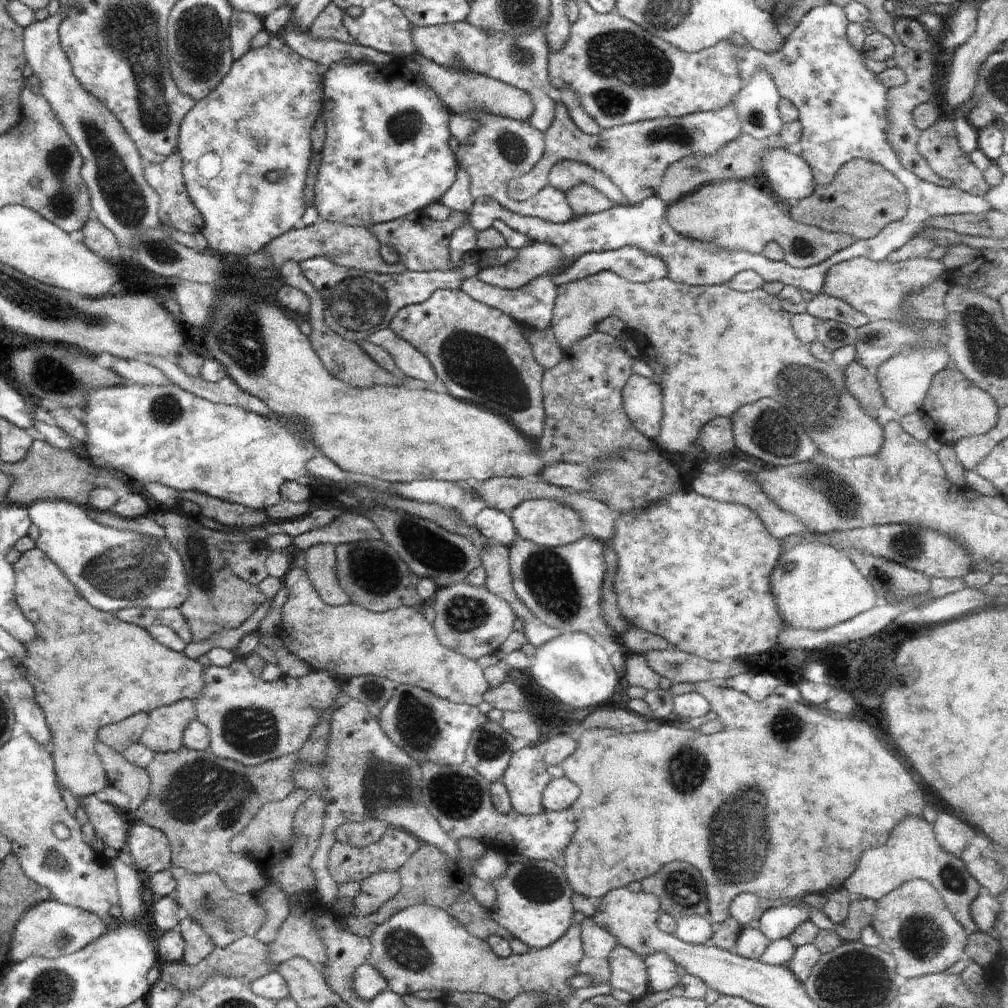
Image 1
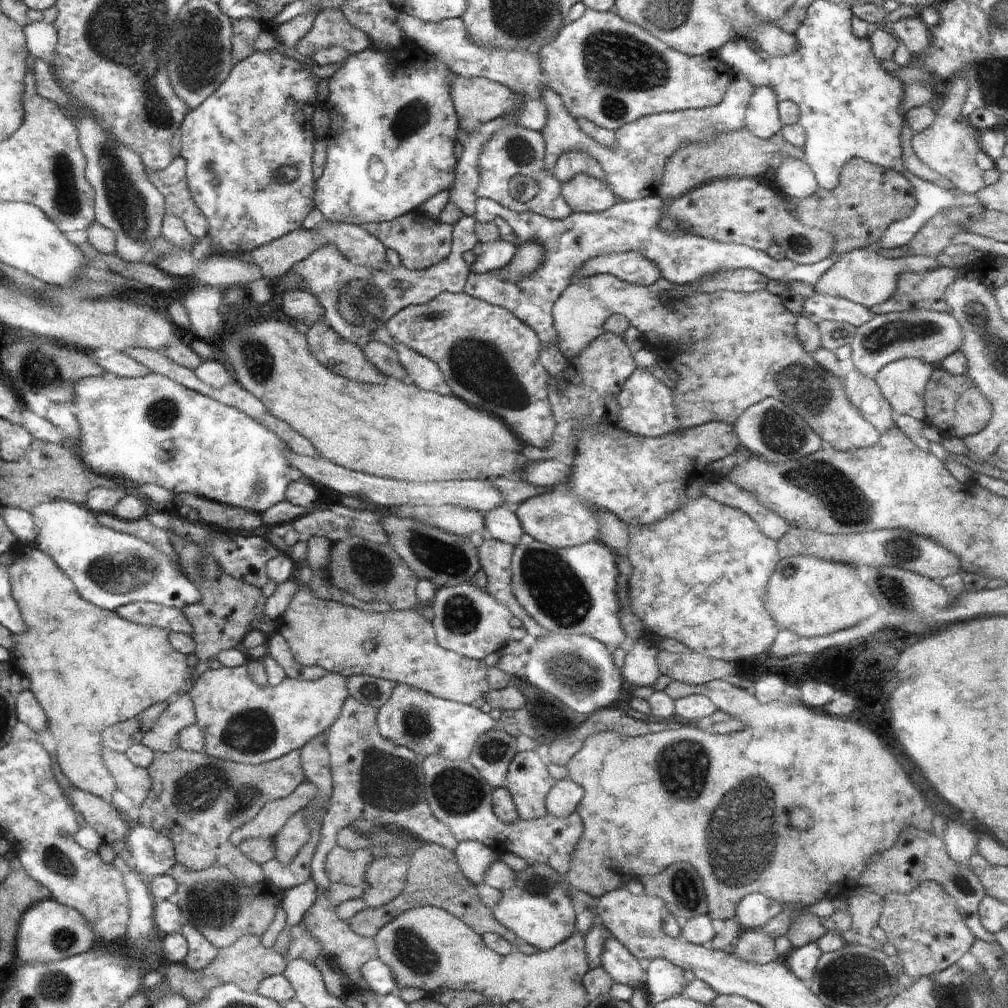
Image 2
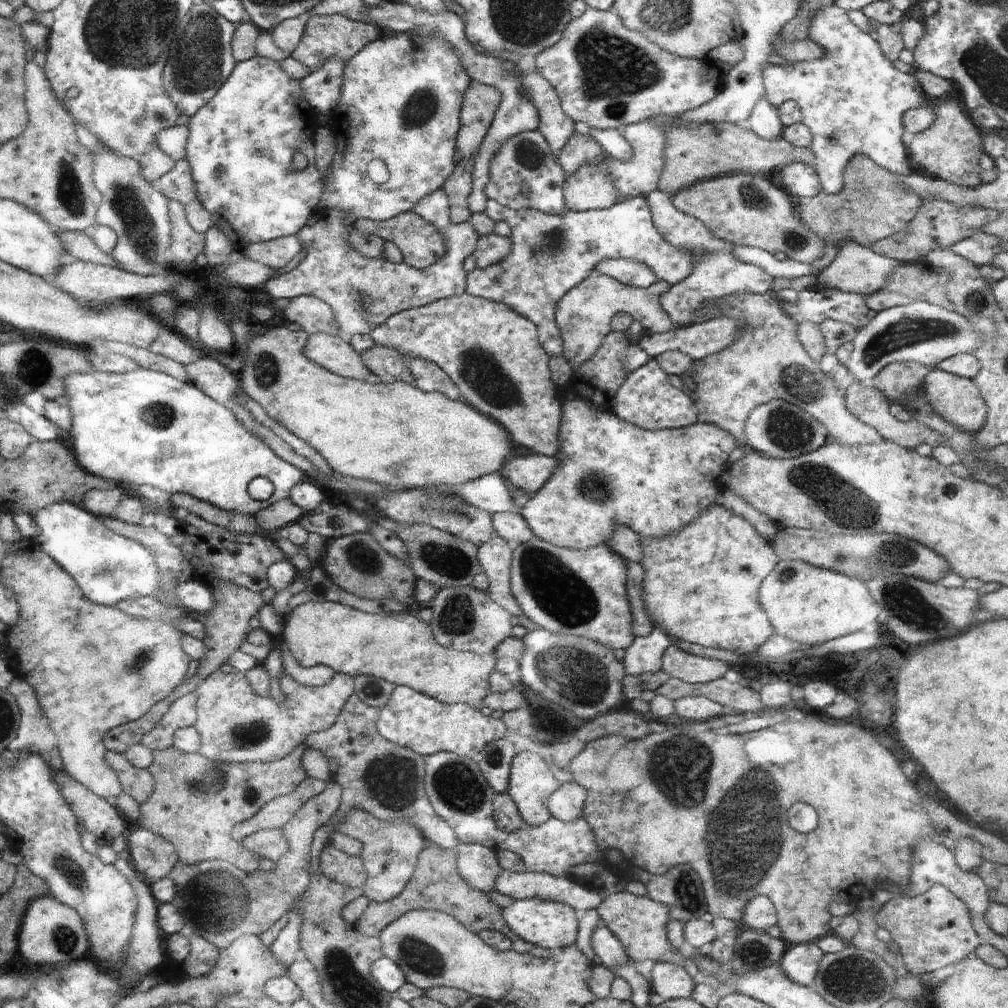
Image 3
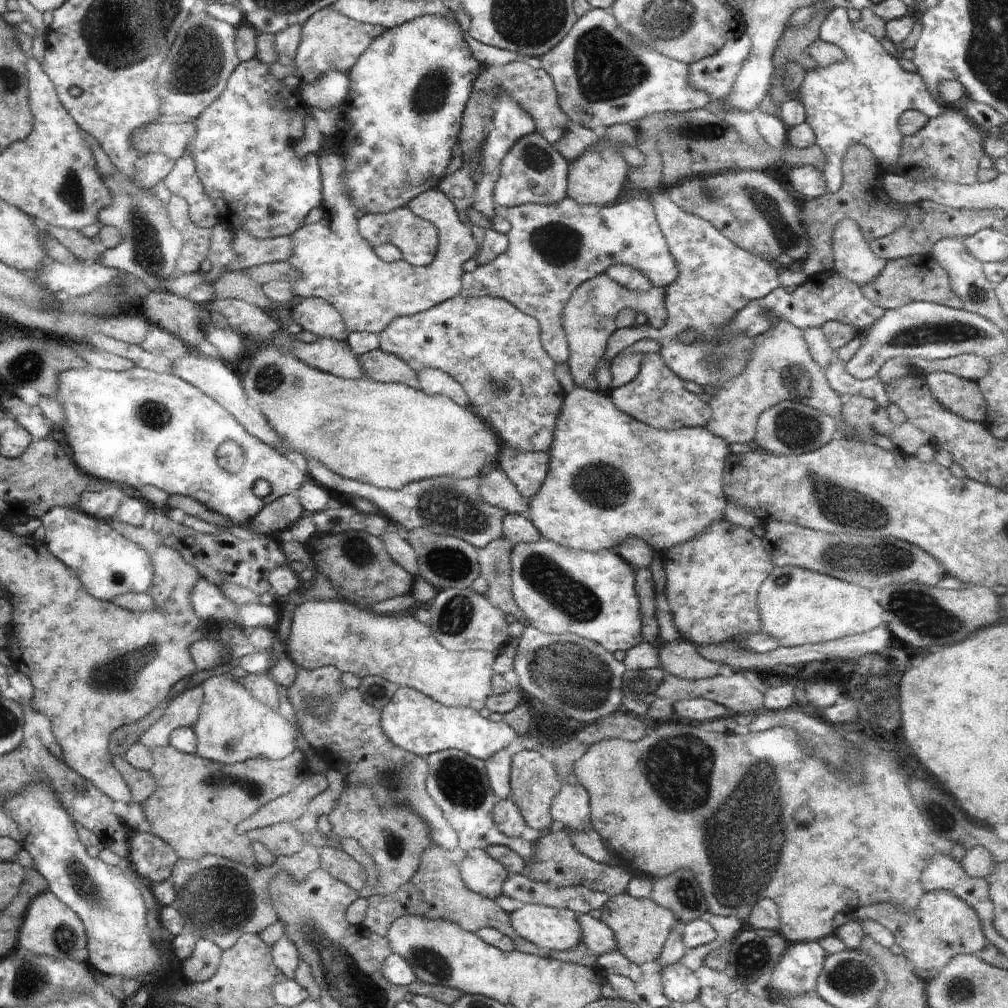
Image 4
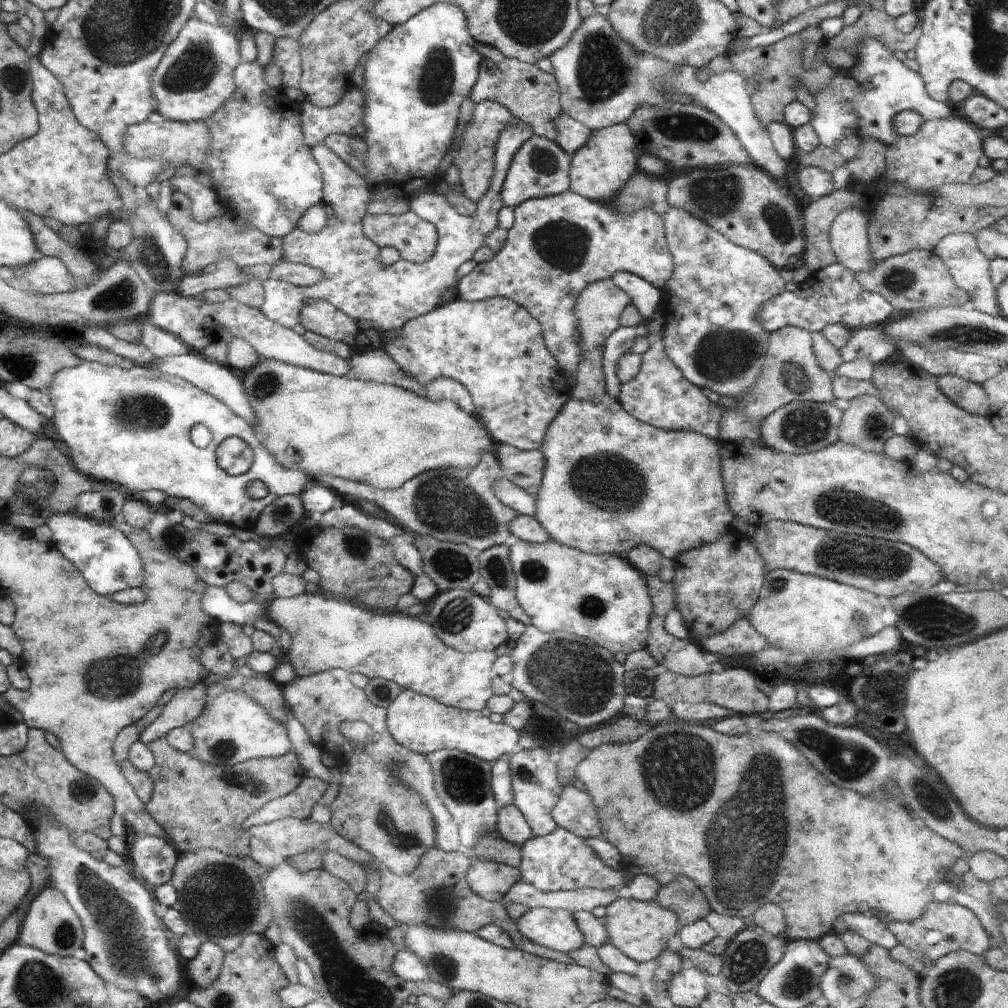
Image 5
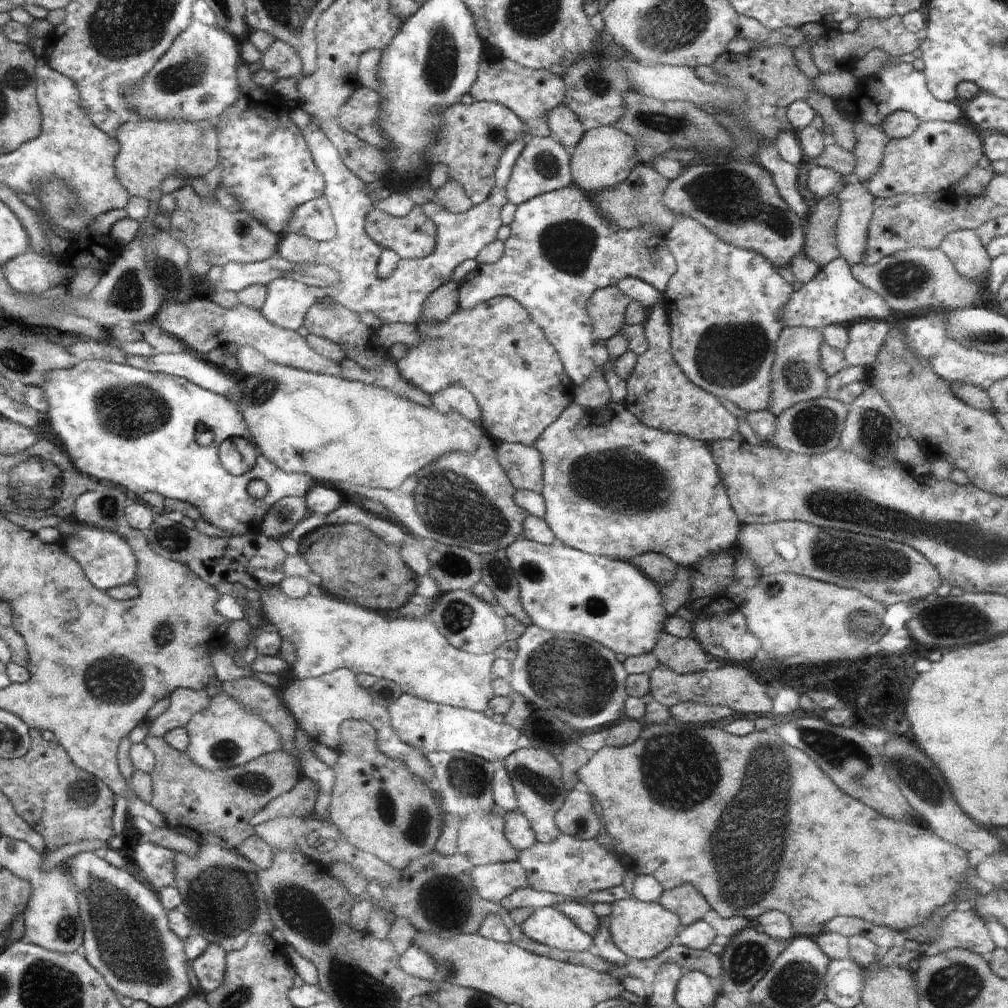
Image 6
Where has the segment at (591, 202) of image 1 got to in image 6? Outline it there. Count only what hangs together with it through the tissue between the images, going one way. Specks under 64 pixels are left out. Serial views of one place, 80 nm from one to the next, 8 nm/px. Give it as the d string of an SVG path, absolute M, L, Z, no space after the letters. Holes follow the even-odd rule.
M612 125L587 130L581 142L571 148L574 185L582 188L588 196L593 196L606 187L626 180L640 162L634 145L634 140L628 133L619 131Z

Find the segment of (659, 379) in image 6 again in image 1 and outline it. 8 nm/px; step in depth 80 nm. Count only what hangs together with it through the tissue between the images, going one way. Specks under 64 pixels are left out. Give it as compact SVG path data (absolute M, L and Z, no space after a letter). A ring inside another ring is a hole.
M631 374L622 390L622 401L636 430L653 442L662 423L662 388L658 381Z

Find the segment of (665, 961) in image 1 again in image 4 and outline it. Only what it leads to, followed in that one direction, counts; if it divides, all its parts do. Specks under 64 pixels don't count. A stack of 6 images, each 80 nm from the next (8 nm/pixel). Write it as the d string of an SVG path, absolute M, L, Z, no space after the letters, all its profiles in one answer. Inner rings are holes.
M681 962L660 967L658 974L663 993L670 1001L689 1003L698 1000L702 990L698 975Z

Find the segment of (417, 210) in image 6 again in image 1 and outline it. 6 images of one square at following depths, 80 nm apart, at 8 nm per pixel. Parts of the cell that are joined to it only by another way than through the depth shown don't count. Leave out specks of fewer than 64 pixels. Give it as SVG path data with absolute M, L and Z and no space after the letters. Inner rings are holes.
M451 211L450 216L444 221L431 220L423 212L404 216L391 222L370 225L370 232L376 234L381 245L386 244L394 248L399 255L399 262L402 262L408 271L440 271L450 270L454 264L449 256L449 243L454 230L460 228L469 220L466 212Z

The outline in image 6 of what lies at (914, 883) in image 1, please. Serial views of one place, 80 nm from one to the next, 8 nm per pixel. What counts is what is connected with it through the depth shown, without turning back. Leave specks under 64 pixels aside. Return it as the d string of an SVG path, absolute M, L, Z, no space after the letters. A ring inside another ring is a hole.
M959 907L957 910L951 912L945 920L942 916L938 916L938 912L935 913L935 915L936 916L927 919L918 927L913 927L908 931L902 932L906 939L918 939L920 944L928 943L930 947L927 954L939 953L940 951L949 951L950 949L957 948L966 949L985 957L996 948L988 929L986 929L984 920L969 907L965 909Z

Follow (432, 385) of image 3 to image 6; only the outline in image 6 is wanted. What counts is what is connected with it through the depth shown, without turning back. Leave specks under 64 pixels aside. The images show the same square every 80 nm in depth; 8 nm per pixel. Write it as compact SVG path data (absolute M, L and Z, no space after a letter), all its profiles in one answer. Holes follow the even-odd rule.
M452 385L431 397L434 408L441 413L457 412L466 420L481 422L482 411L471 392L458 385Z

